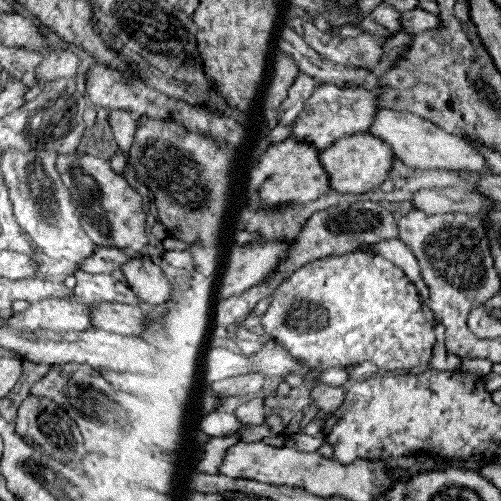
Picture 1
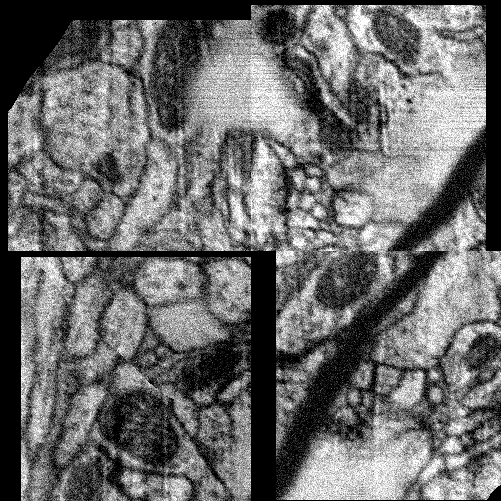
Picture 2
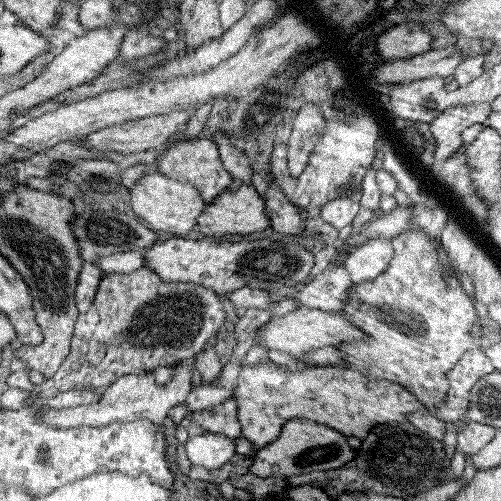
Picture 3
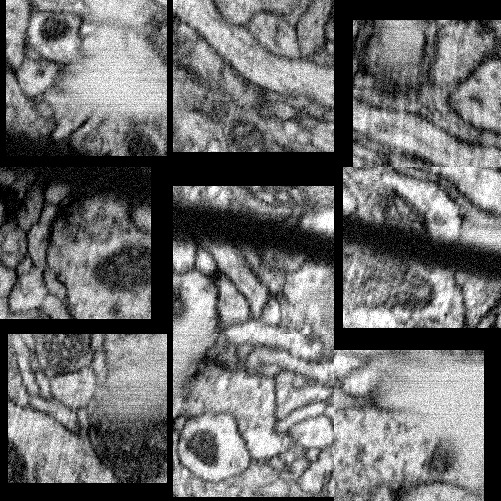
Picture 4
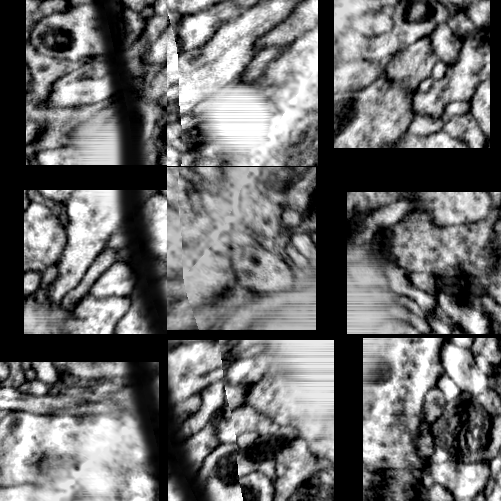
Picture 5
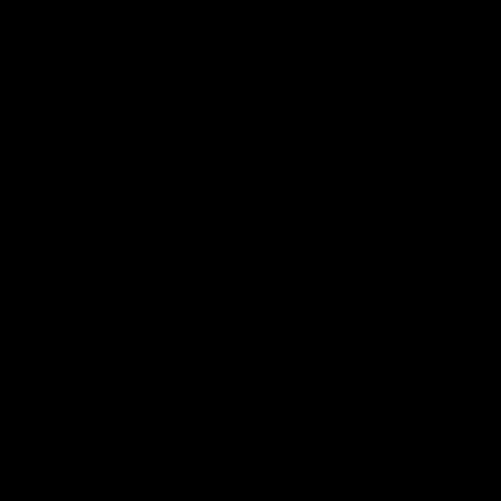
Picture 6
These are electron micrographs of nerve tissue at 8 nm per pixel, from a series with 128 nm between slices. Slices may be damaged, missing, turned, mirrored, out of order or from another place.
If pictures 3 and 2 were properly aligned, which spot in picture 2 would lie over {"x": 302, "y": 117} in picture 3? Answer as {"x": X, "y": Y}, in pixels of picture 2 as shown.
{"x": 224, "y": 195}

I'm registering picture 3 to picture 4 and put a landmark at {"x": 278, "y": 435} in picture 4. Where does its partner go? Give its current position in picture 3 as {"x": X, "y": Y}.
{"x": 230, "y": 447}

